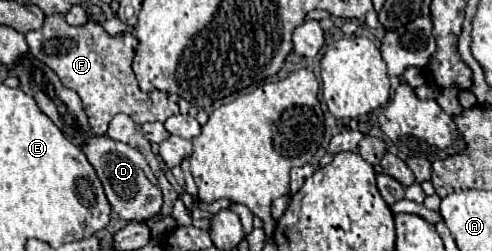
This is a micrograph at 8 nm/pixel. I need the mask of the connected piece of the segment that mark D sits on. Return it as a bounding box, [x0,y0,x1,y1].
[84,135,162,221]

